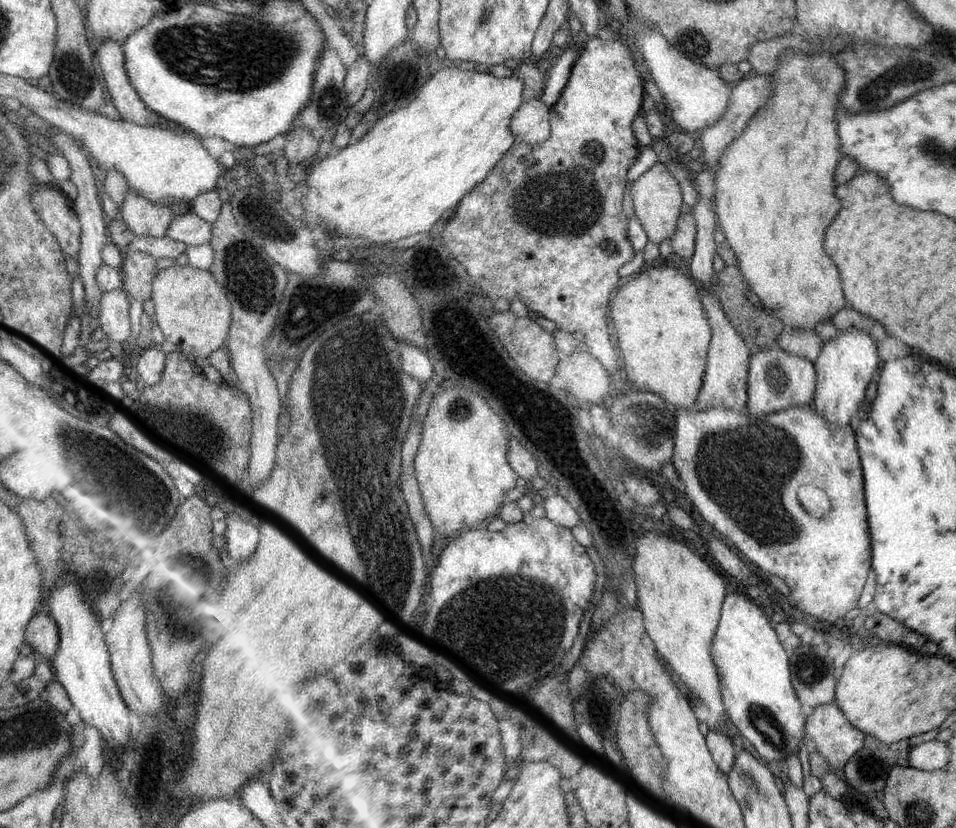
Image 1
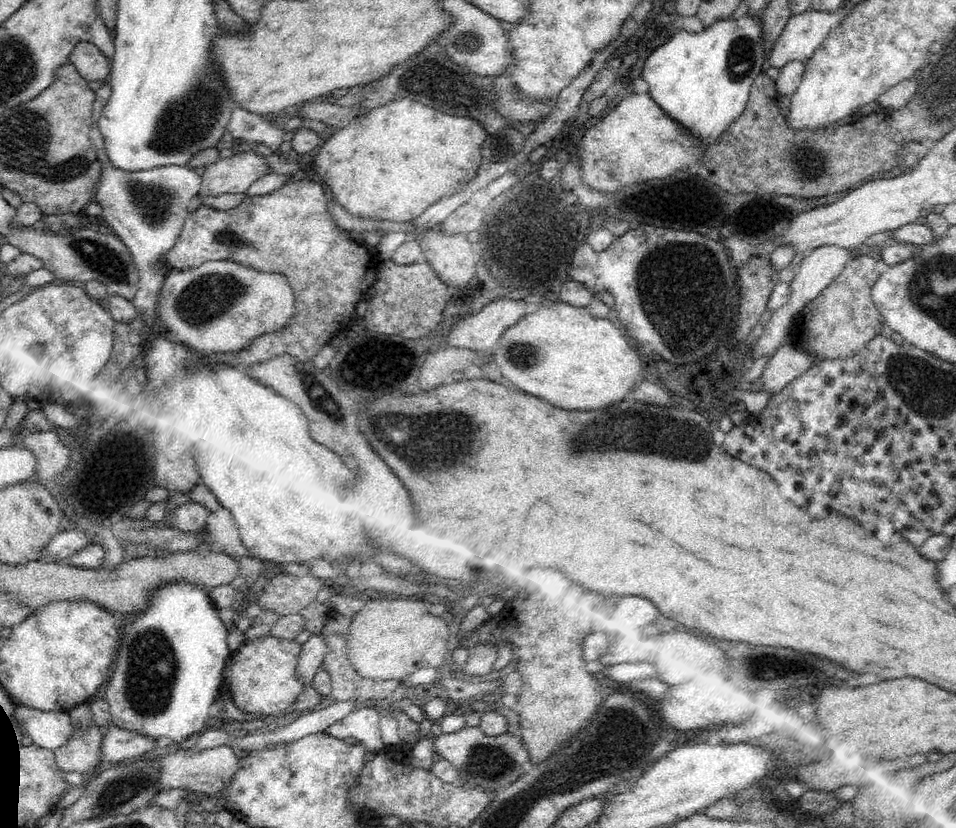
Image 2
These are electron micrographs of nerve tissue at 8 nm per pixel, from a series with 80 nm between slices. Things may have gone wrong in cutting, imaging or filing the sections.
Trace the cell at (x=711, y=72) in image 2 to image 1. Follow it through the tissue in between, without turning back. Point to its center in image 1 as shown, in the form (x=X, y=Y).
(x=752, y=671)

